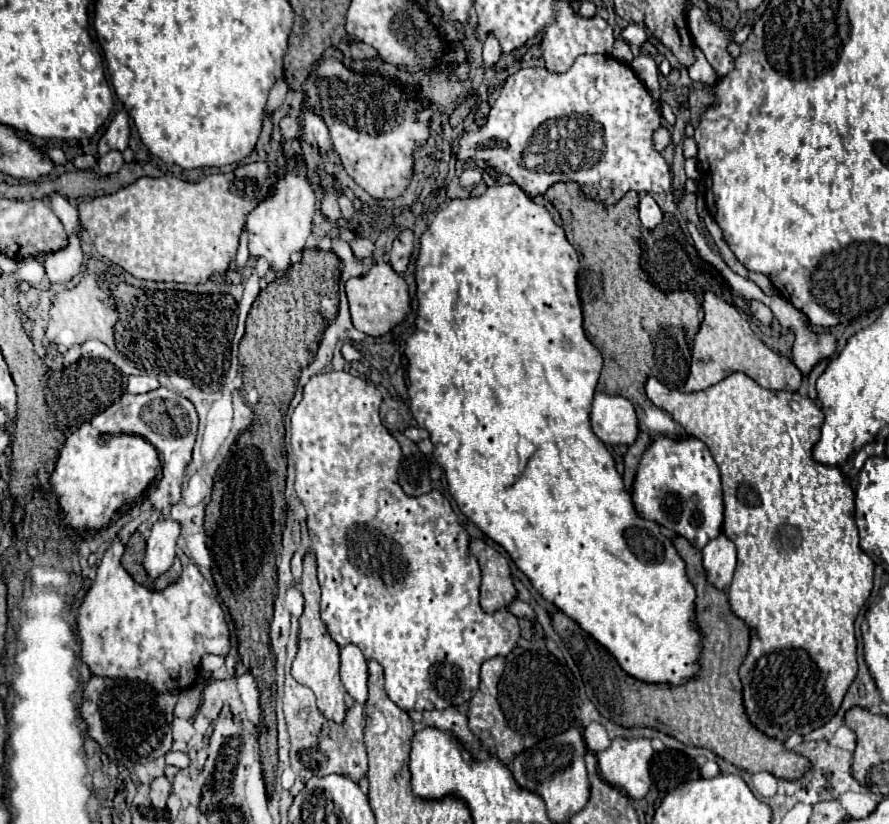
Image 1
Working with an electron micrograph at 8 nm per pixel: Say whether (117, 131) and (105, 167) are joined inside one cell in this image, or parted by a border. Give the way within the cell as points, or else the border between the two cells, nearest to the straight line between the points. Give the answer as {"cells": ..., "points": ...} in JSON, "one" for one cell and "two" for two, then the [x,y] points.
{"cells":"two","points":[[99,157],[105,156],[106,154],[108,154],[108,152],[111,152],[112,150],[119,150],[122,153]]}

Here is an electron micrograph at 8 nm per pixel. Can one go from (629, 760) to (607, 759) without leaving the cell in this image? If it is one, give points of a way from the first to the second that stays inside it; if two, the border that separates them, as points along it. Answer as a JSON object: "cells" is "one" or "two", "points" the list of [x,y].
{"cells":"one","points":[[615,767]]}

